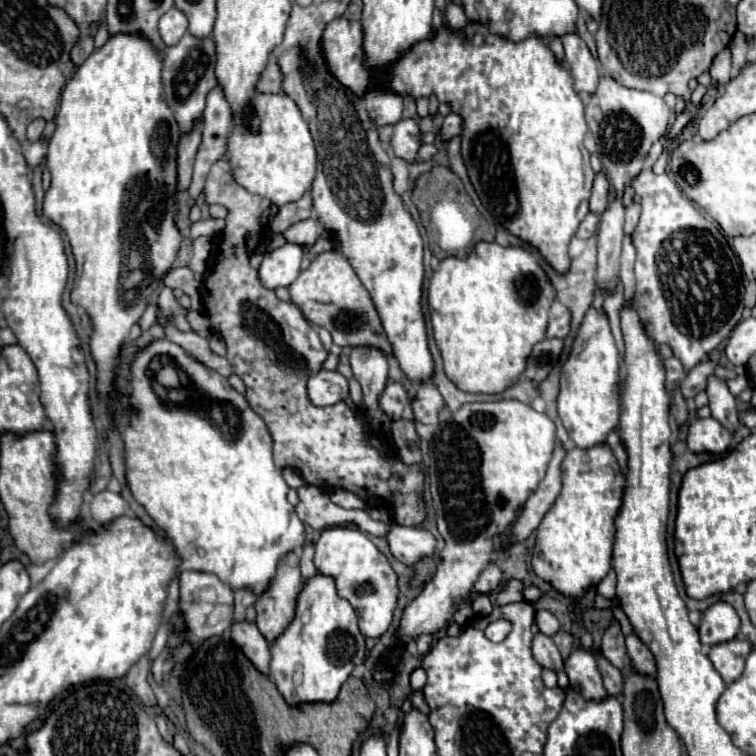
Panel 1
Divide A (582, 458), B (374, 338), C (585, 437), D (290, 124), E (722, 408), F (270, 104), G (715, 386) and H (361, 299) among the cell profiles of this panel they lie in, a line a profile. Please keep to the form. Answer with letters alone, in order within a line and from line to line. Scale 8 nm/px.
A
B H
C
D F
E G

